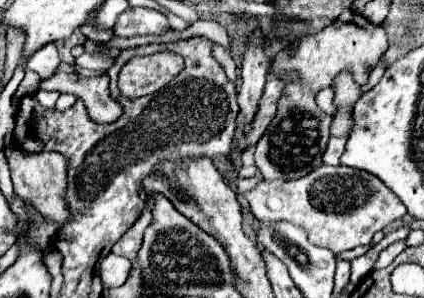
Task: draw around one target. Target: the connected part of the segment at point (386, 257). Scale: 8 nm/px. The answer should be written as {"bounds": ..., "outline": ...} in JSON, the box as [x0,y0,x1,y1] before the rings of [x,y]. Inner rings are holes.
{"bounds":[374,239,408,269],"outline":[[[400,239],[400,241],[396,241],[396,243],[388,245],[388,247],[380,253],[380,257],[378,257],[378,261],[376,261],[374,269],[376,269],[376,267],[386,267],[386,265],[390,265],[390,263],[392,263],[392,259],[394,259],[402,249],[406,249],[406,247],[408,247],[408,245],[406,245],[406,239]]]}

